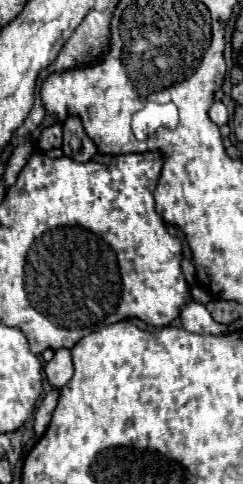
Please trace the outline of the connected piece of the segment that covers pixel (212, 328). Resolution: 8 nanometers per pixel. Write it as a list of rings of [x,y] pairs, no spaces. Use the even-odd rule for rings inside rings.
[[[189,298],[185,308],[181,308],[180,316],[183,328],[189,330],[189,332],[195,332],[195,334],[213,334],[213,336],[219,336],[219,334],[227,332],[227,326],[215,322],[211,318],[211,314],[207,312],[207,308],[203,304],[195,302],[193,298]]]

